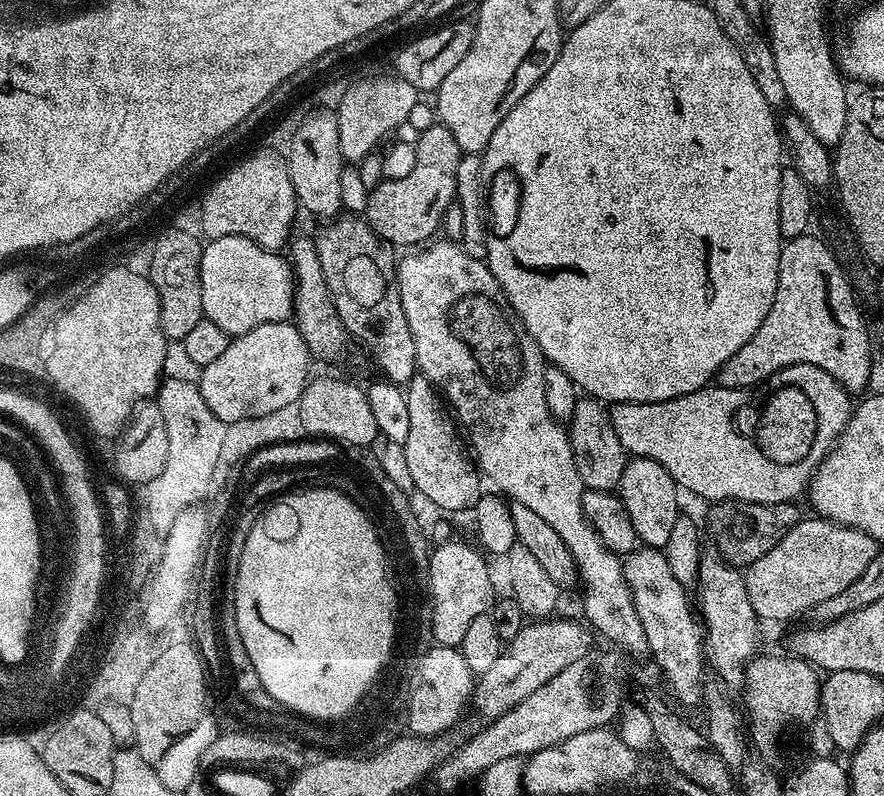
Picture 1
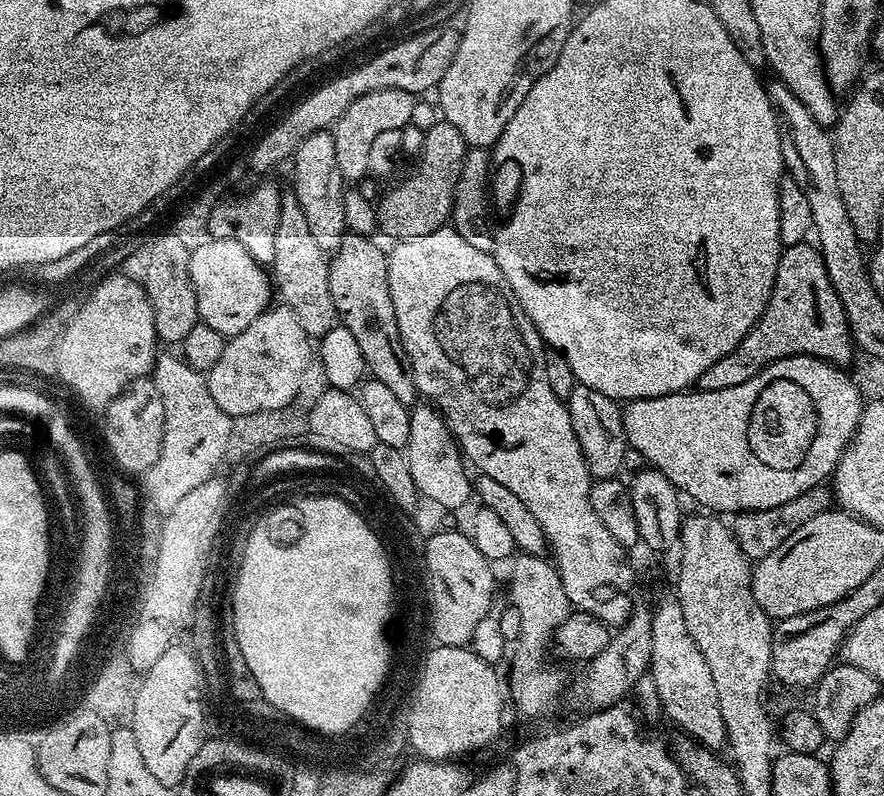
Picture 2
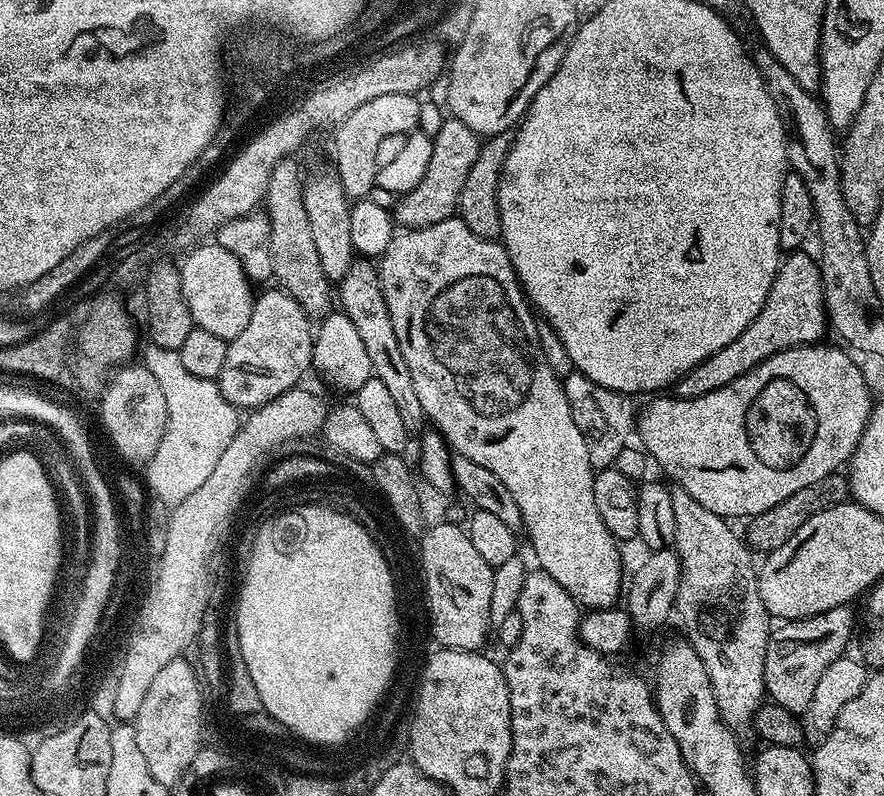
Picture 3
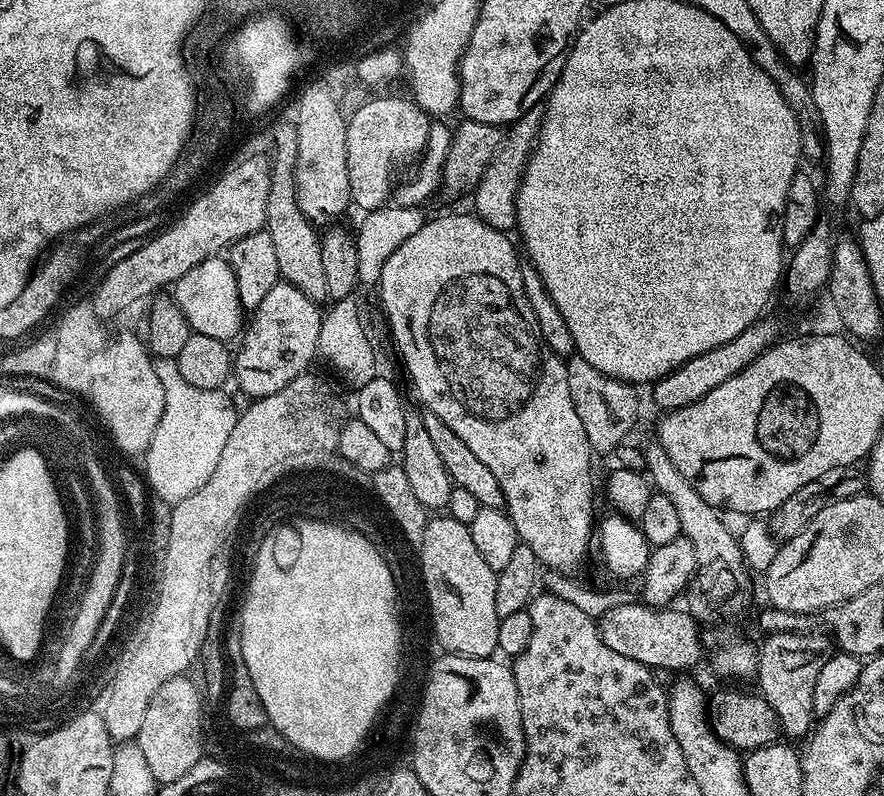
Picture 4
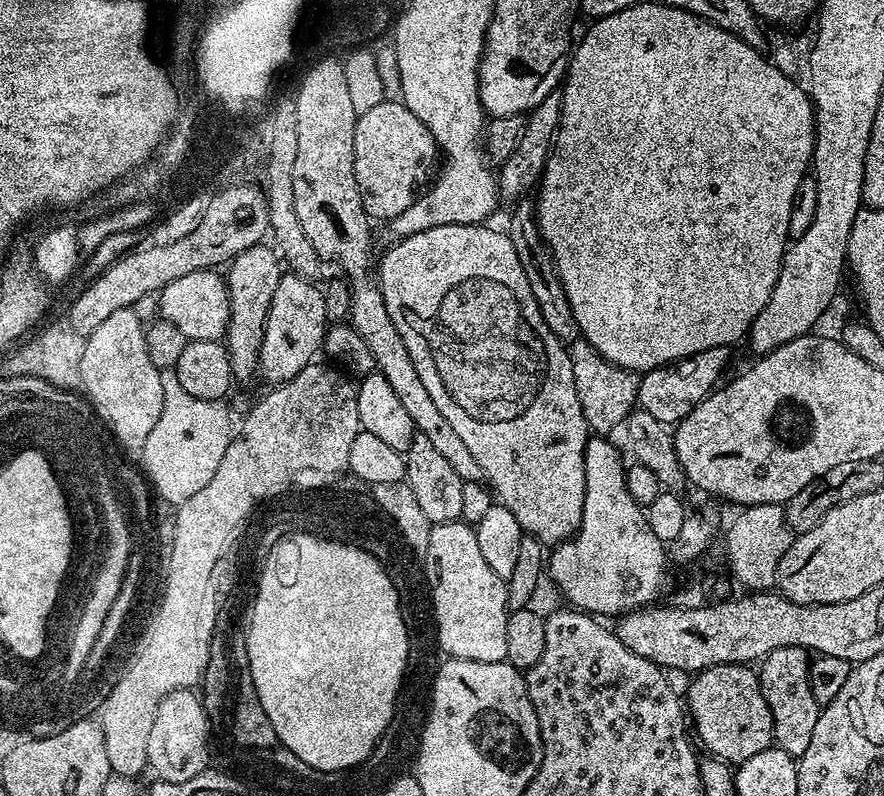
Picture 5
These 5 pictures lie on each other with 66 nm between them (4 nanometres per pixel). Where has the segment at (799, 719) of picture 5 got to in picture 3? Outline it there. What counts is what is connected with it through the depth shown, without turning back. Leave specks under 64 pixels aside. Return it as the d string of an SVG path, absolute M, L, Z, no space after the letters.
M847 604L834 610L826 610L805 620L790 620L773 627L768 634L766 646L766 674L764 691L773 704L795 714L807 713L810 698L822 678L822 673L839 656L849 651L852 630L856 626L856 616Z

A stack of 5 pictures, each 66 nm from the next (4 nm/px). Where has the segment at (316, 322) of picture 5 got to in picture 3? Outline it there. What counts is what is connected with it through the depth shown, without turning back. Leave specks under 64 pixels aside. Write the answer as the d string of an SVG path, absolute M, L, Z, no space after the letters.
M273 286L269 292L255 297L254 307L250 314L250 322L246 322L246 330L238 334L238 338L228 341L226 350L226 366L222 366L222 374L218 383L226 402L230 402L238 410L261 408L266 402L286 394L286 390L297 387L304 376L304 371L313 367L312 346L314 324L302 306L295 301L290 293Z

